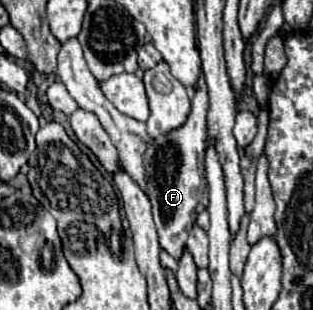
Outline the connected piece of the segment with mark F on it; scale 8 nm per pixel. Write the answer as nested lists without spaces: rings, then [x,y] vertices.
[[[200,75],[198,85],[196,85],[196,91],[194,91],[194,97],[192,97],[192,111],[190,111],[186,123],[184,123],[182,127],[178,127],[178,129],[172,129],[172,131],[166,133],[166,135],[160,135],[160,137],[152,139],[152,141],[148,143],[148,149],[144,151],[144,177],[146,177],[148,199],[150,199],[150,205],[152,205],[152,215],[154,215],[154,223],[156,223],[156,231],[158,231],[158,241],[160,241],[160,247],[162,247],[166,253],[170,253],[176,261],[180,261],[180,257],[182,257],[182,253],[184,253],[184,249],[186,249],[184,241],[188,241],[188,229],[192,229],[192,225],[194,225],[198,213],[208,207],[208,183],[206,183],[206,171],[204,171],[204,149],[206,149],[206,137],[208,137],[208,135],[206,135],[206,113],[208,113],[208,89],[206,89],[204,75]]]

